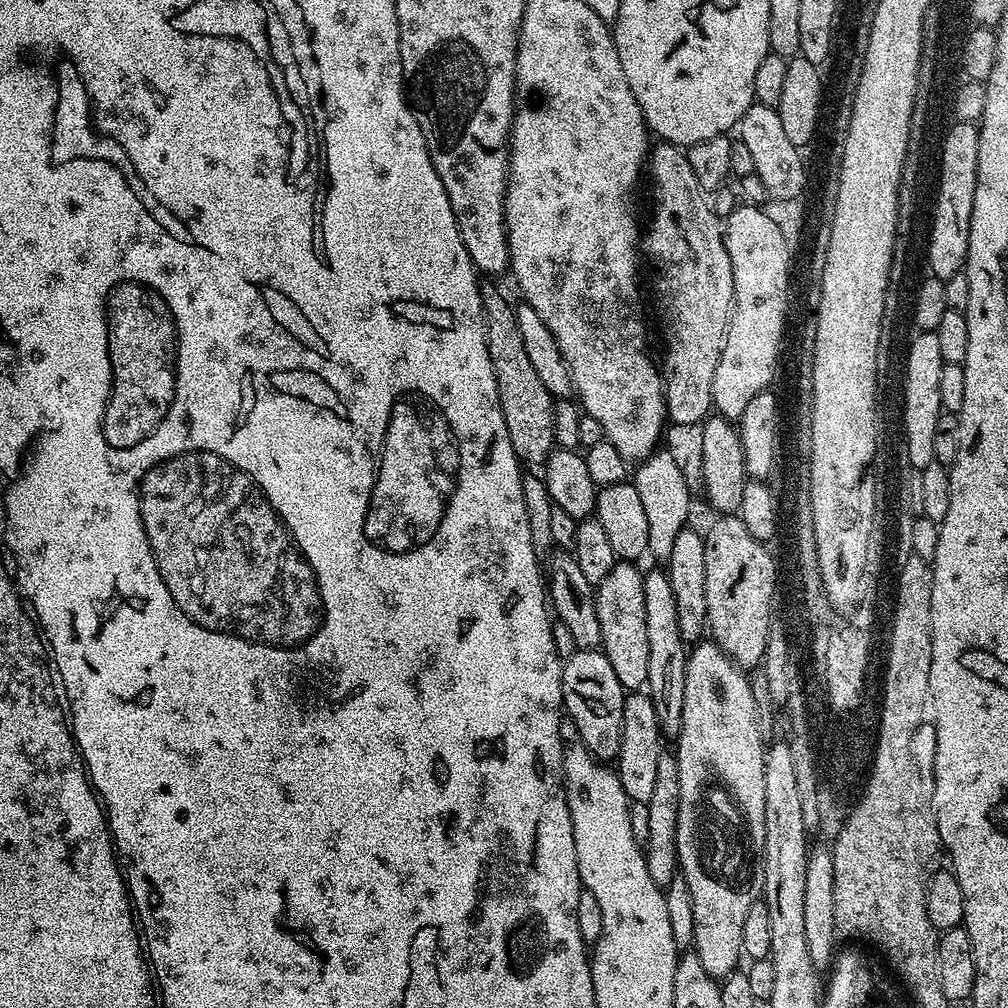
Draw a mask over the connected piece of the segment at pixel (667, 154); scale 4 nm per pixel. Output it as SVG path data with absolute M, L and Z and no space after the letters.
M660 142L651 149L650 159L646 165L647 175L652 175L652 200L656 205L652 208L652 221L646 224L646 231L642 236L642 248L652 259L656 267L656 300L660 303L660 320L664 323L664 344L668 349L664 352L664 364L662 360L662 375L664 378L664 410L667 419L671 423L701 423L713 411L712 387L714 386L714 370L718 370L718 358L722 354L724 339L728 333L728 320L732 317L732 303L734 302L734 274L730 266L730 254L724 245L724 230L722 216L716 213L714 205L708 201L709 193L694 178L694 170L690 170L690 162L687 155L677 145Z

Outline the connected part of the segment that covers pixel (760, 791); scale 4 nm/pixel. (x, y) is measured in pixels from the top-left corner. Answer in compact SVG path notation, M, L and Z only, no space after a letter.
M700 642L688 653L686 666L686 690L682 694L682 726L675 741L674 755L678 766L678 834L676 835L676 862L679 875L683 876L690 890L690 906L694 908L694 951L702 961L706 974L710 974L717 982L729 976L741 967L742 961L742 925L746 918L746 910L755 900L761 899L764 891L764 843L766 842L766 782L764 781L764 753L766 738L760 733L762 717L761 709L752 693L751 679L745 669L734 663L715 642Z

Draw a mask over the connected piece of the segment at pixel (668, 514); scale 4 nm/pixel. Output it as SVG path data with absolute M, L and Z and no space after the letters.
M659 449L639 463L636 477L632 483L638 492L648 523L648 549L650 556L667 560L671 548L674 546L678 534L687 527L690 514L690 490L684 474L677 467L670 454L664 449Z

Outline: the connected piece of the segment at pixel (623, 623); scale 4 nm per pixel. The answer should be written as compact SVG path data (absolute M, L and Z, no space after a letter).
M617 562L610 570L610 574L606 574L606 578L595 589L596 609L598 610L598 626L602 626L602 651L606 654L606 658L610 658L610 666L614 666L614 674L618 674L618 682L622 682L625 690L640 690L647 685L646 670L650 670L650 642L646 639L646 598L644 597L644 572L636 569L637 565L632 562Z

